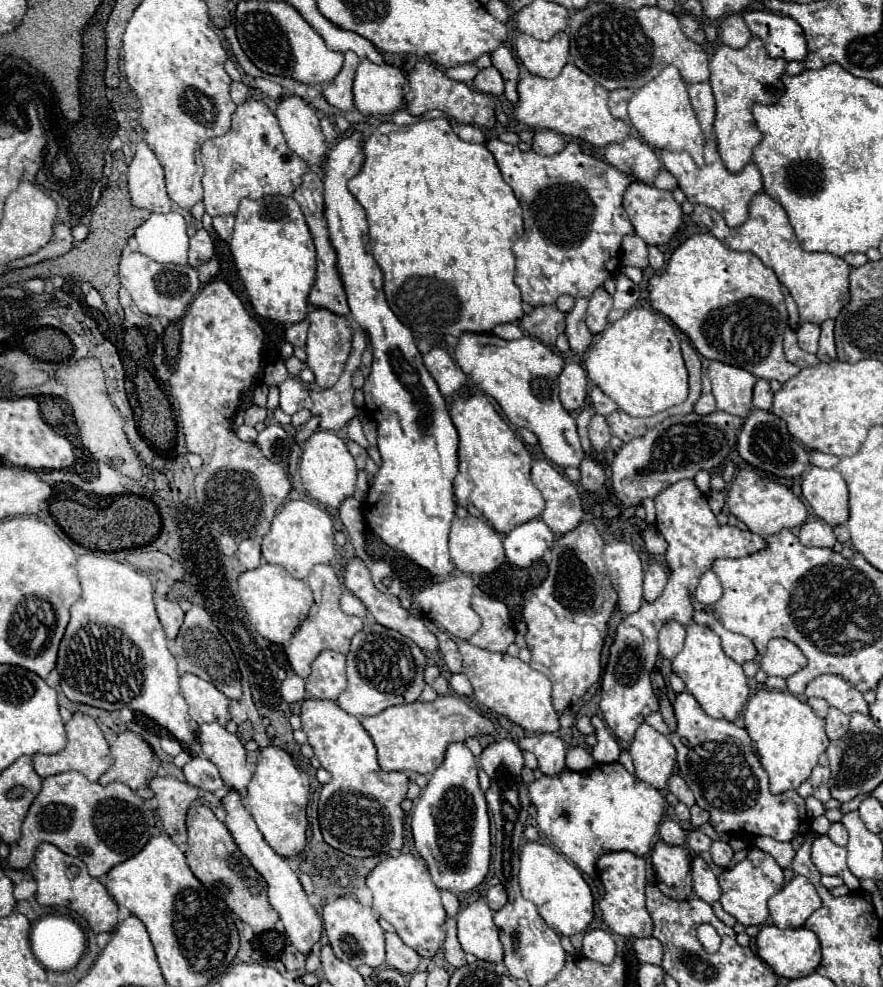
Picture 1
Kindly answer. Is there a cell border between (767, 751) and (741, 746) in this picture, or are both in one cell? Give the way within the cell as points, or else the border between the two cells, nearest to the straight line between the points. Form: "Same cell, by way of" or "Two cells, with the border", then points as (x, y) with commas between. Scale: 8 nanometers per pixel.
Two cells, with the border (742, 724), (753, 741), (753, 748), (761, 761), (761, 766), (767, 771), (769, 790), (773, 794), (797, 791)

